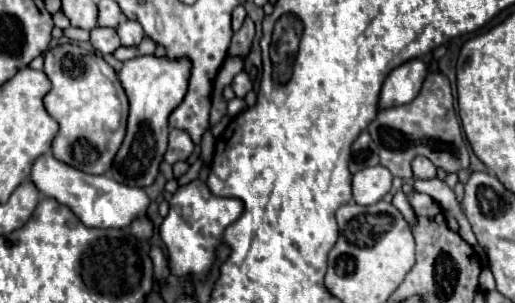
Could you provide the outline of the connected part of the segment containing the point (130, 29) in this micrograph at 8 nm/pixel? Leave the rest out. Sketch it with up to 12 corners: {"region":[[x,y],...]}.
{"region":[[134,20],[116,28],[122,46],[138,46],[144,30]]}

